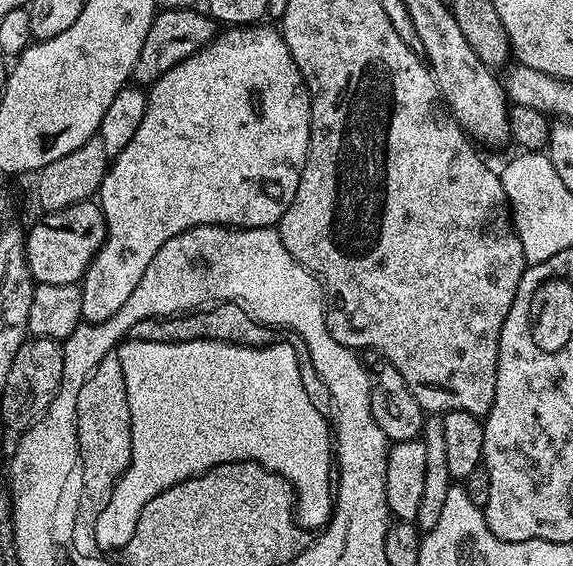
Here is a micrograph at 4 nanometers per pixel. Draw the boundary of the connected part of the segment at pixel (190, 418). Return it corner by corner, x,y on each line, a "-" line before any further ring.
127,339
119,344
117,350
125,377
125,392
128,393
131,442
135,448
135,462
131,471
127,471
126,478
119,483
119,489
115,490
115,497
111,500
111,504
105,505
103,517
99,521
100,543
122,543
122,539
126,539
131,534
139,508
151,498
151,495
155,495
163,488
169,488
170,483
182,476
191,475
192,472
201,471
203,467
212,464
221,466
225,463
259,463
265,469
283,475
291,482
291,488
295,491
295,518
299,520
299,526
304,529
326,527
331,519
333,506
333,431
329,426
328,416
317,413
317,402
314,398
311,399
306,385
303,384
303,371
299,368
298,350
295,352
286,341
271,343
268,347
242,347
236,343
222,343
216,339
194,339
184,343
154,343

